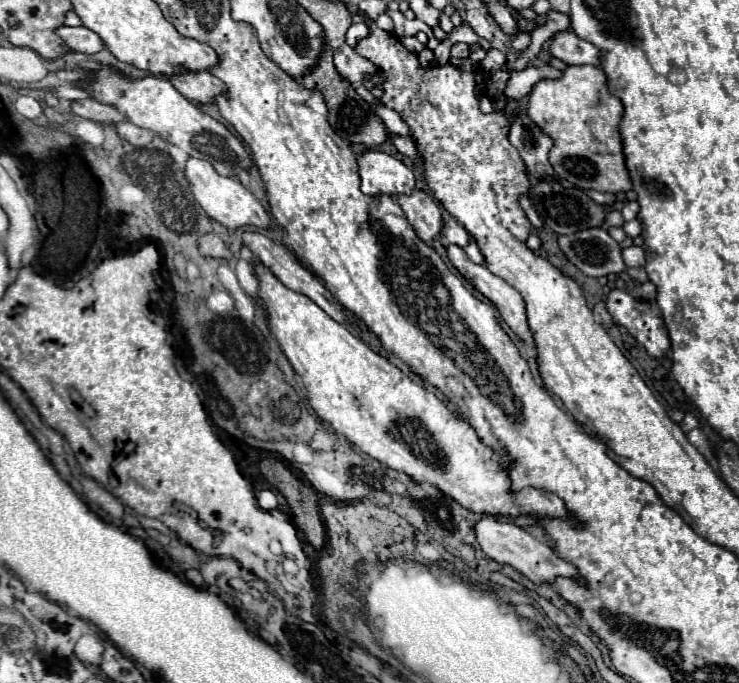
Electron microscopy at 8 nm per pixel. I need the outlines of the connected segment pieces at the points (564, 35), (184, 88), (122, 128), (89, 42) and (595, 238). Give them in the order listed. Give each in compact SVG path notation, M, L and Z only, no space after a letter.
M559 32L555 38L553 38L553 44L551 44L551 54L559 60L563 60L565 64L593 64L593 66L599 66L601 64L601 52L585 42L585 40L579 40L579 36L575 36L575 32Z
M183 72L171 82L185 98L199 104L213 104L217 96L227 94L227 86L211 72Z
M119 122L117 124L117 132L123 140L131 142L133 146L147 146L151 140L153 140L153 132L151 130L145 130L145 128L139 128L131 122Z
M61 26L57 30L57 34L63 38L63 42L75 50L75 52L83 52L83 54L97 54L99 50L105 48L103 40L89 28L79 26L79 28L69 28L69 26Z
M589 228L571 236L559 236L559 248L583 274L593 278L621 274L627 270L621 256L621 244L615 242L603 228Z

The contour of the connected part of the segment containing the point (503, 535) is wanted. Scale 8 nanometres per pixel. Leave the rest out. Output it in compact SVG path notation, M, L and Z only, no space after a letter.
M483 518L477 526L475 526L475 534L477 534L477 542L483 548L483 552L497 560L499 564L509 564L515 570L519 570L523 576L527 576L531 582L535 584L549 584L555 582L559 576L563 578L571 578L579 584L585 584L583 576L579 576L577 568L569 562L565 562L563 558L557 556L555 550L551 550L547 544L543 544L541 540L537 540L533 534L529 534L527 530L509 524L509 522L499 522L495 518Z

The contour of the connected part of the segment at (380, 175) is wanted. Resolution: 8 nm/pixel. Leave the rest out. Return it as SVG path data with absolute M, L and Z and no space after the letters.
M365 152L359 158L361 192L369 196L399 196L415 190L413 172L397 158L383 152Z

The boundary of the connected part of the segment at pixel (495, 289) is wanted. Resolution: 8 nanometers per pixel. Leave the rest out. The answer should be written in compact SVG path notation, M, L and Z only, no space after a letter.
M447 246L447 256L449 256L451 264L461 272L461 276L465 280L469 280L485 298L489 298L497 306L497 310L499 310L501 318L507 322L507 326L525 344L535 346L533 334L531 334L529 324L527 324L523 296L513 286L509 286L505 280L491 274L485 266L471 262L469 256L463 252L463 248Z

